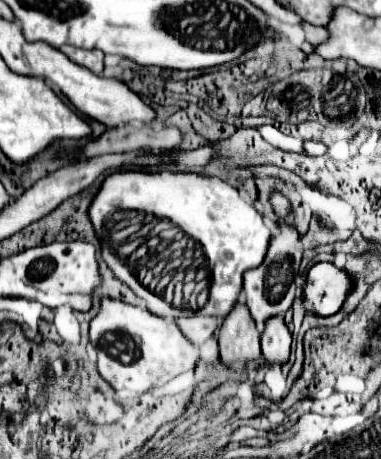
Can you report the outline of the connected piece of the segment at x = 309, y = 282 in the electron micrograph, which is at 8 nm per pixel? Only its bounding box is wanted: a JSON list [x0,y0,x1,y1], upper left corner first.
[302,263,352,317]

